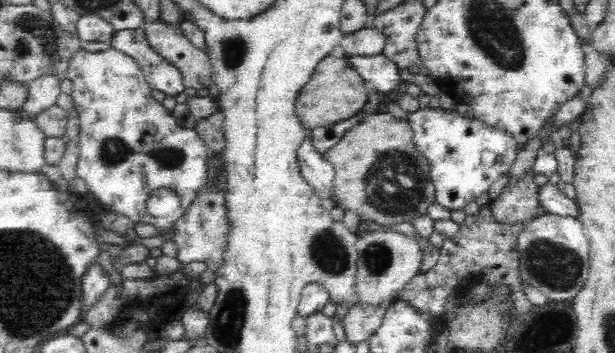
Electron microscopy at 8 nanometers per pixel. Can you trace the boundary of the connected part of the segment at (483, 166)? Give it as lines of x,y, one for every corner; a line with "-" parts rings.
426,107
407,114
407,119
414,131
414,143
417,149
426,156
430,163
432,181
434,182
436,203
448,210
464,209
470,202
488,191
488,188
502,174
508,174
515,162
518,147
512,137
498,129
486,126
476,120
458,115
457,112
446,111
443,108
433,109

